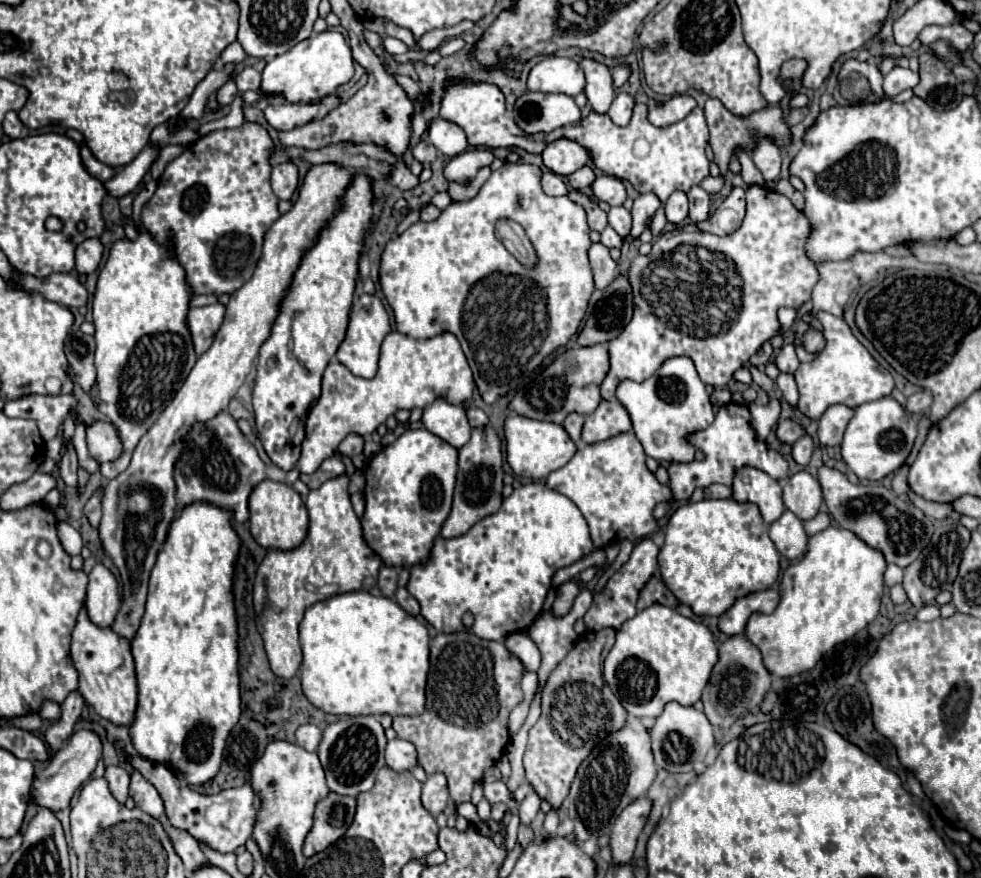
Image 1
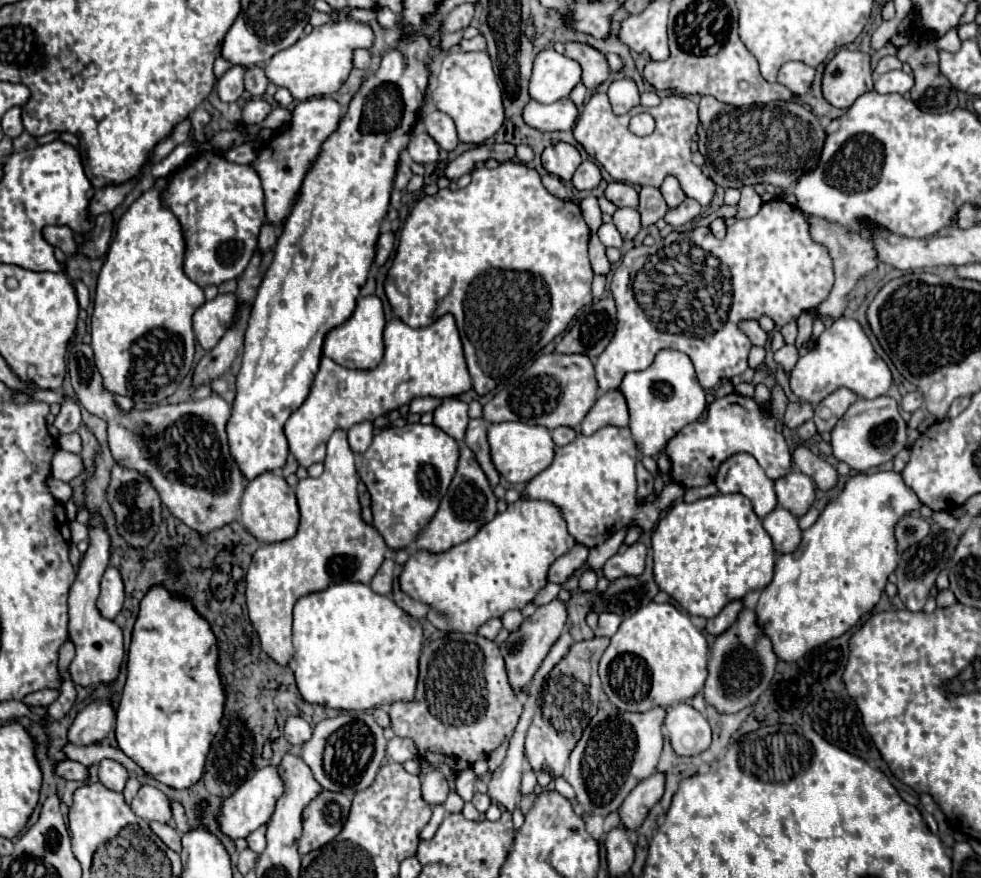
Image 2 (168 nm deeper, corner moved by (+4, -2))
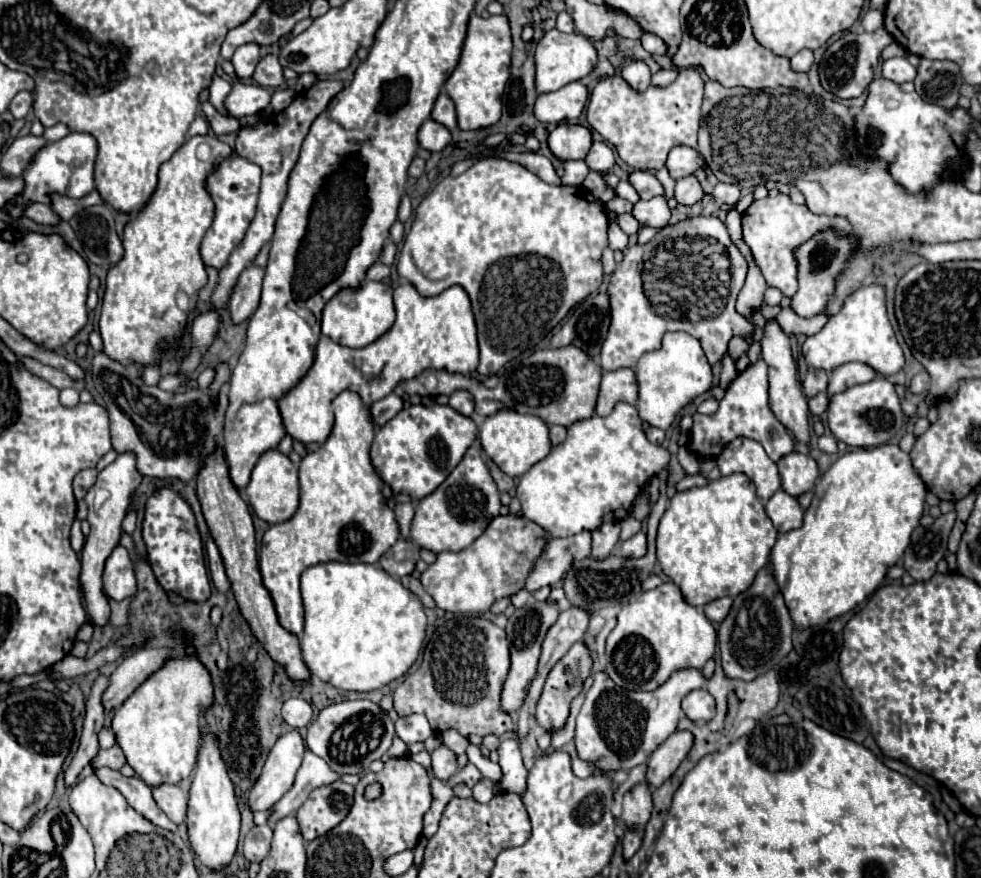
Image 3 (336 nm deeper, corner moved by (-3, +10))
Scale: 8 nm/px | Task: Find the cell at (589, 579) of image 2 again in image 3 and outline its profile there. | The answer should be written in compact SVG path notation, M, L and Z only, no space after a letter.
M603 523L601 527L597 527L597 531L591 533L591 537L593 537L591 539L591 547L593 547L591 557L595 557L595 559L607 557L619 541L619 531L621 531L619 523Z

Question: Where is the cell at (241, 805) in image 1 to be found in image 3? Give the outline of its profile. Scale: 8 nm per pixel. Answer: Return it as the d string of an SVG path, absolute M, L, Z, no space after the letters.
M289 731L273 745L263 773L249 793L249 805L253 811L265 811L277 803L293 785L295 773L301 767L305 753L305 741L297 731Z

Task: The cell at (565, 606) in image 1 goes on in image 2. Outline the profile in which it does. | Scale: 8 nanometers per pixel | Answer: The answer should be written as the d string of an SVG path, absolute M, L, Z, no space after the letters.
M554 599L548 605L538 607L536 613L532 617L524 619L522 627L518 631L510 633L508 641L502 643L500 651L502 651L502 657L506 661L510 683L512 683L512 687L514 687L516 693L520 691L522 685L528 685L532 681L532 677L538 671L540 663L548 655L550 647L558 641L558 637L560 637L560 633L564 629L564 623L566 623L566 603L562 603L560 599Z

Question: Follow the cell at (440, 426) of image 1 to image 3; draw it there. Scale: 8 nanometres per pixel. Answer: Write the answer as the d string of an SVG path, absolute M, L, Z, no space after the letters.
M455 391L451 397L449 397L449 405L455 409L455 411L459 411L461 415L473 415L473 407L475 407L475 403L473 403L473 395L469 393L469 391Z

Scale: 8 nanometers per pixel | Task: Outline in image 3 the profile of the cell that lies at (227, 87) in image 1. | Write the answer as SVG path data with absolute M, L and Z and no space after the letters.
M245 43L241 45L235 55L233 55L233 67L237 71L237 77L243 77L243 79L249 79L255 71L255 65L259 63L259 45L257 43Z

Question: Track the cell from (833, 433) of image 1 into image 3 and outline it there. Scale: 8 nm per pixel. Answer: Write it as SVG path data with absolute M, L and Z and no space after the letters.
M845 363L841 367L837 367L831 377L829 377L829 385L827 385L827 393L829 397L835 393L841 393L853 385L859 383L867 383L871 379L875 379L877 373L871 367L865 367L865 363Z

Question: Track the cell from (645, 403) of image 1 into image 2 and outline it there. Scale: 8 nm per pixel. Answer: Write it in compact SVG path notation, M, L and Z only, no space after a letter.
M662 349L654 363L636 373L628 373L620 385L630 411L630 431L634 435L640 455L656 457L664 451L666 443L688 423L694 423L706 411L704 389L700 387L690 357L682 351Z

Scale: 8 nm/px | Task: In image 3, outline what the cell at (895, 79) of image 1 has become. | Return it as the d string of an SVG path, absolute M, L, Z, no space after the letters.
M893 57L883 61L883 77L893 83L913 81L915 75L917 75L917 69L905 57Z

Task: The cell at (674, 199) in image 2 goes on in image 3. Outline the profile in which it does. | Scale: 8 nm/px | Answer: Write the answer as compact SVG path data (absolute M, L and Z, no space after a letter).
M677 145L677 147L673 147L673 151L669 151L665 167L669 169L673 179L681 179L681 177L695 173L697 169L705 169L707 165L705 165L705 161L697 149Z

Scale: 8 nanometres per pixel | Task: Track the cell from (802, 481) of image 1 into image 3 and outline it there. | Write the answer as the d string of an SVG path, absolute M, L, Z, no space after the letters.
M797 451L781 457L777 461L777 467L781 475L781 487L793 497L799 497L805 491L811 491L815 485L815 479L819 477L815 459Z

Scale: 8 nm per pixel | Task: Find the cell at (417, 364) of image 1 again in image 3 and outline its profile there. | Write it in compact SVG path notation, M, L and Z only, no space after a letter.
M411 283L393 289L397 319L391 329L367 347L351 349L337 345L321 335L315 347L315 359L301 381L289 389L279 401L279 413L285 431L301 443L325 443L333 429L331 401L345 389L361 395L371 405L387 397L401 381L413 379L425 369L447 369L451 373L475 373L479 363L477 327L471 301L461 285L453 285L435 297L423 297Z

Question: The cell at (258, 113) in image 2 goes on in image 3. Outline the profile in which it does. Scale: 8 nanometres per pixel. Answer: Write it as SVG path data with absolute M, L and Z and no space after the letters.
M221 59L221 65L223 71L233 79L231 93L225 97L225 111L233 117L245 117L245 115L255 115L265 111L271 101L271 93L253 83L241 83L229 61Z

